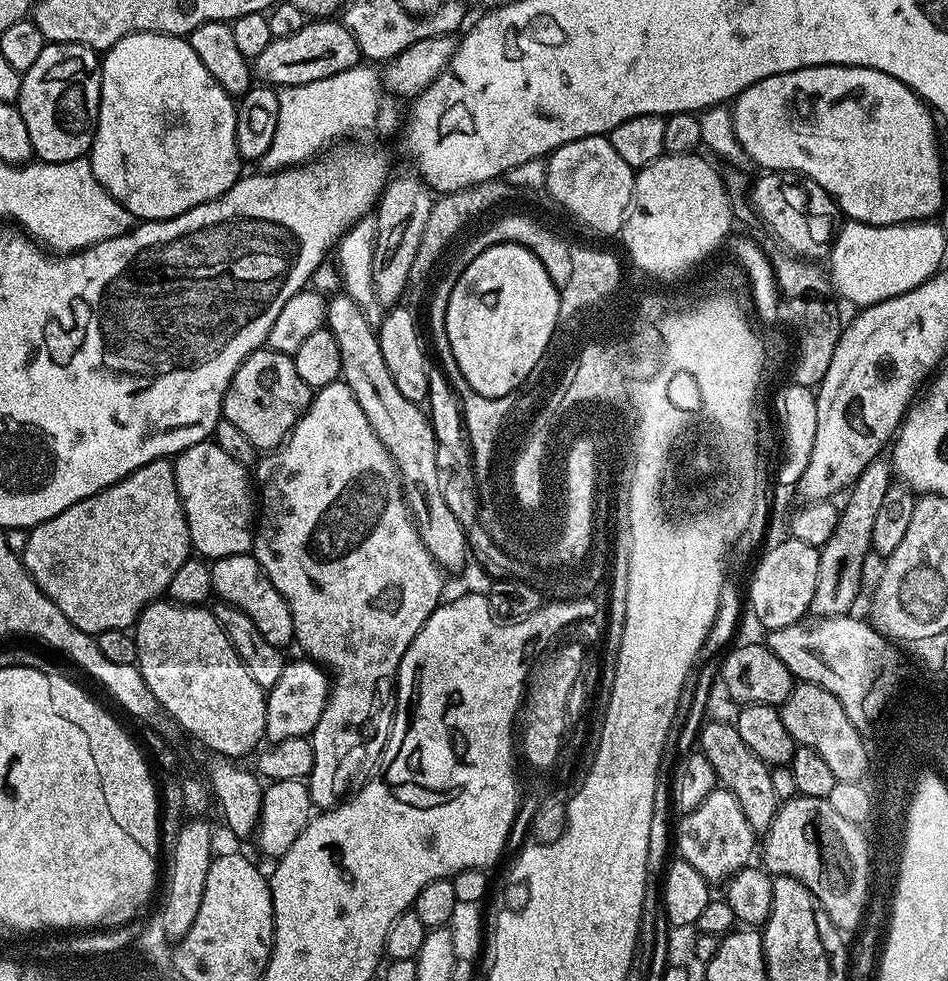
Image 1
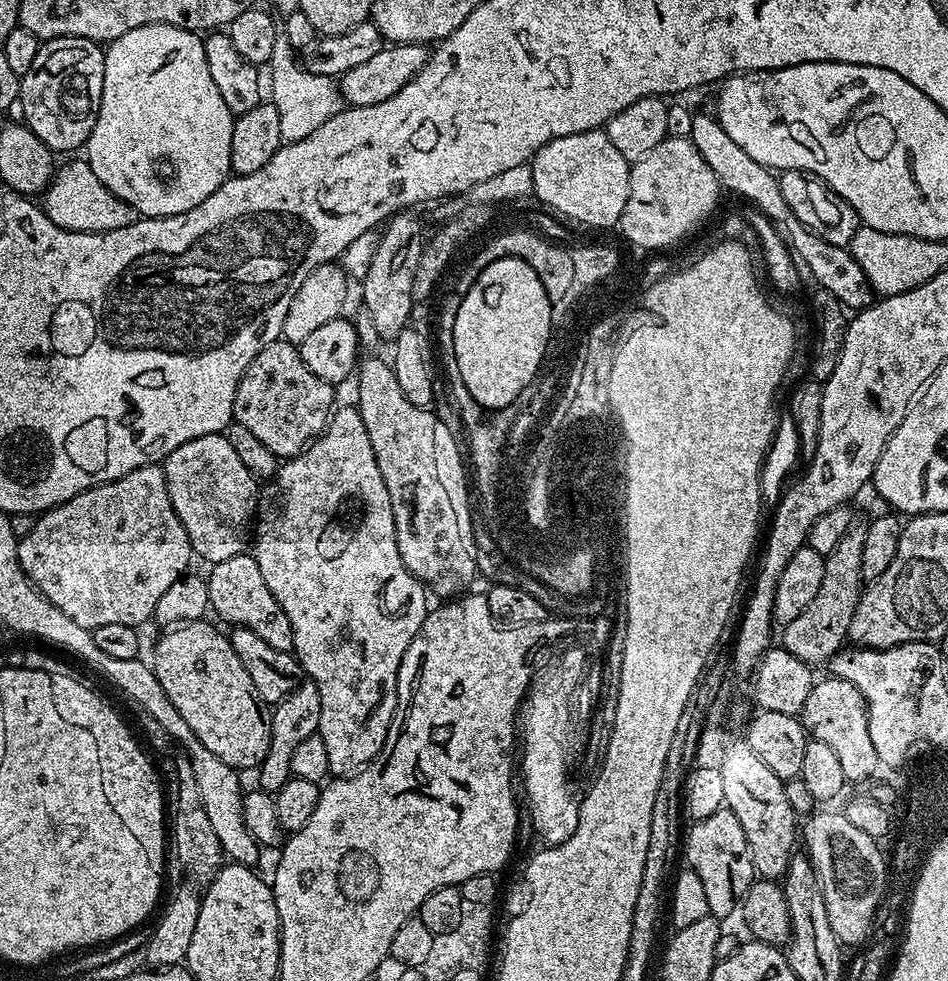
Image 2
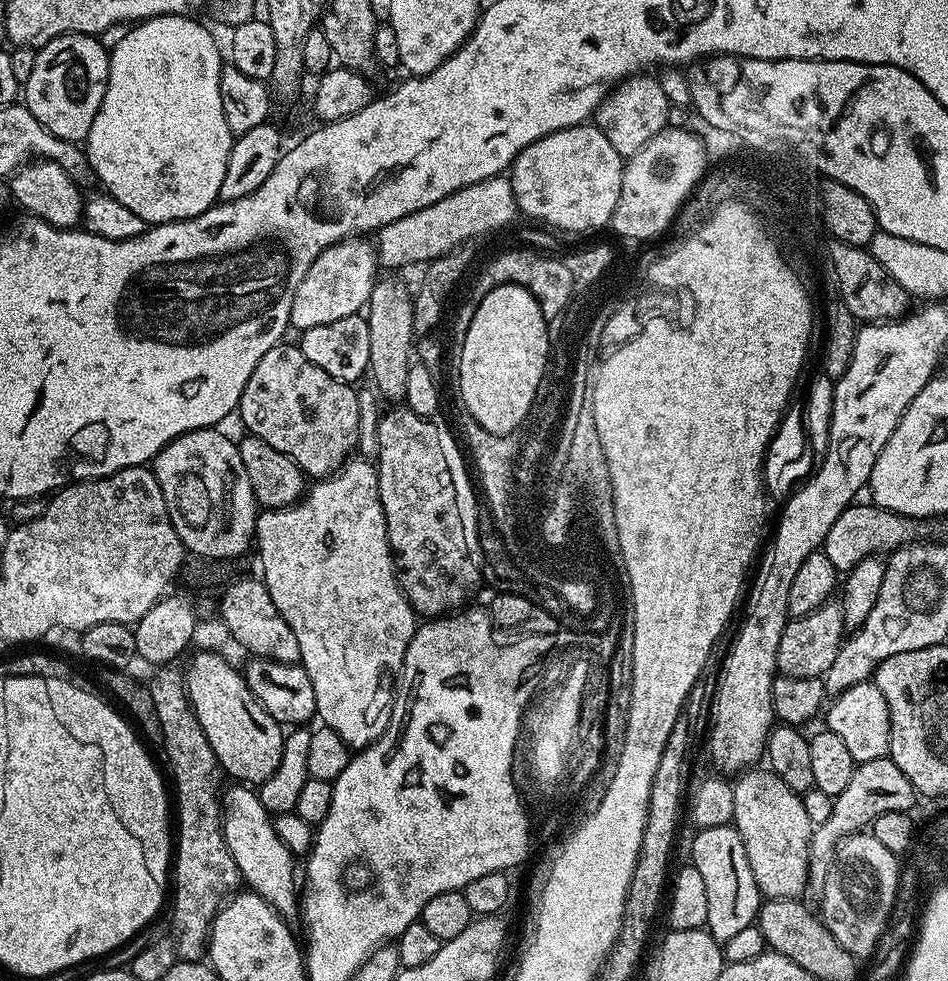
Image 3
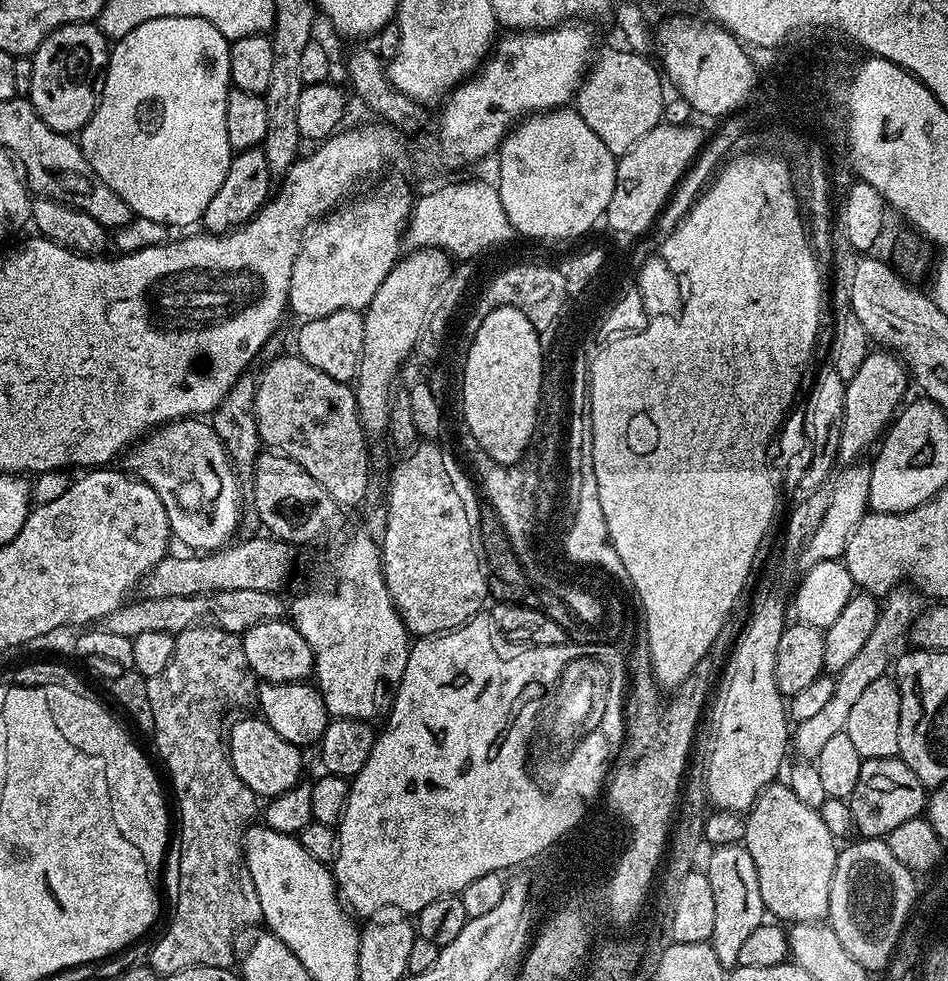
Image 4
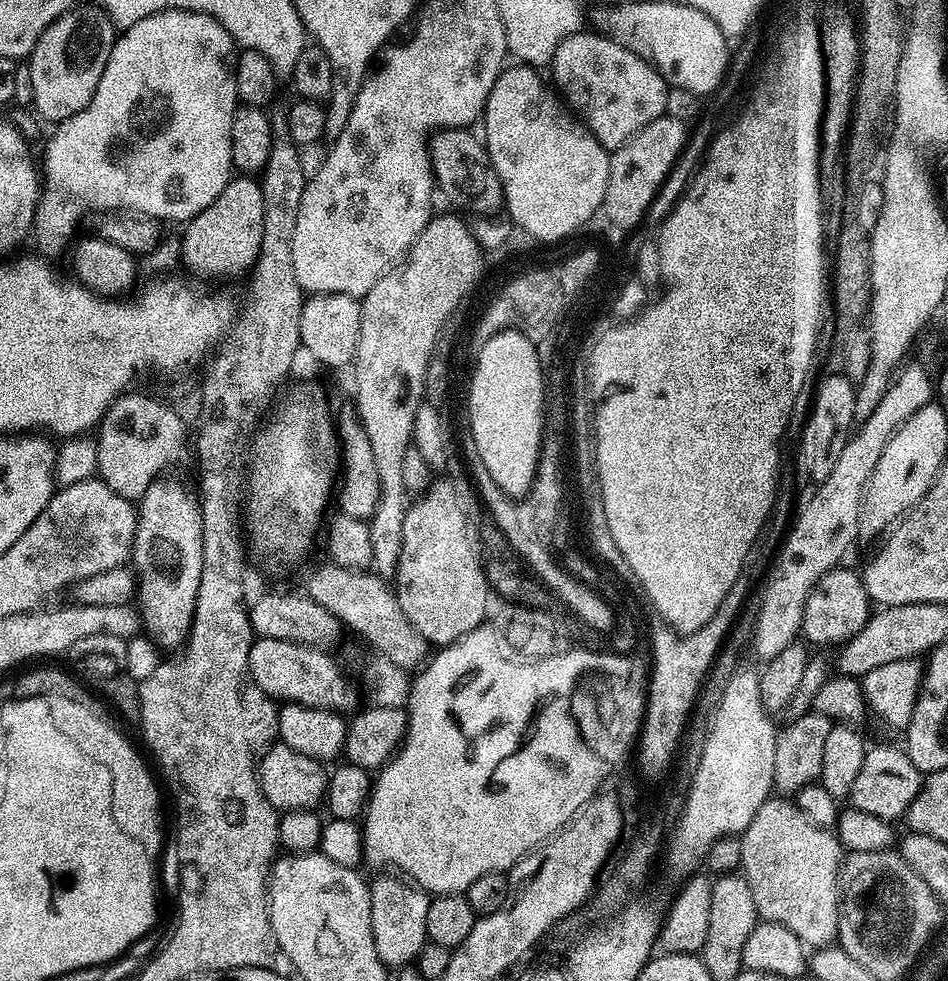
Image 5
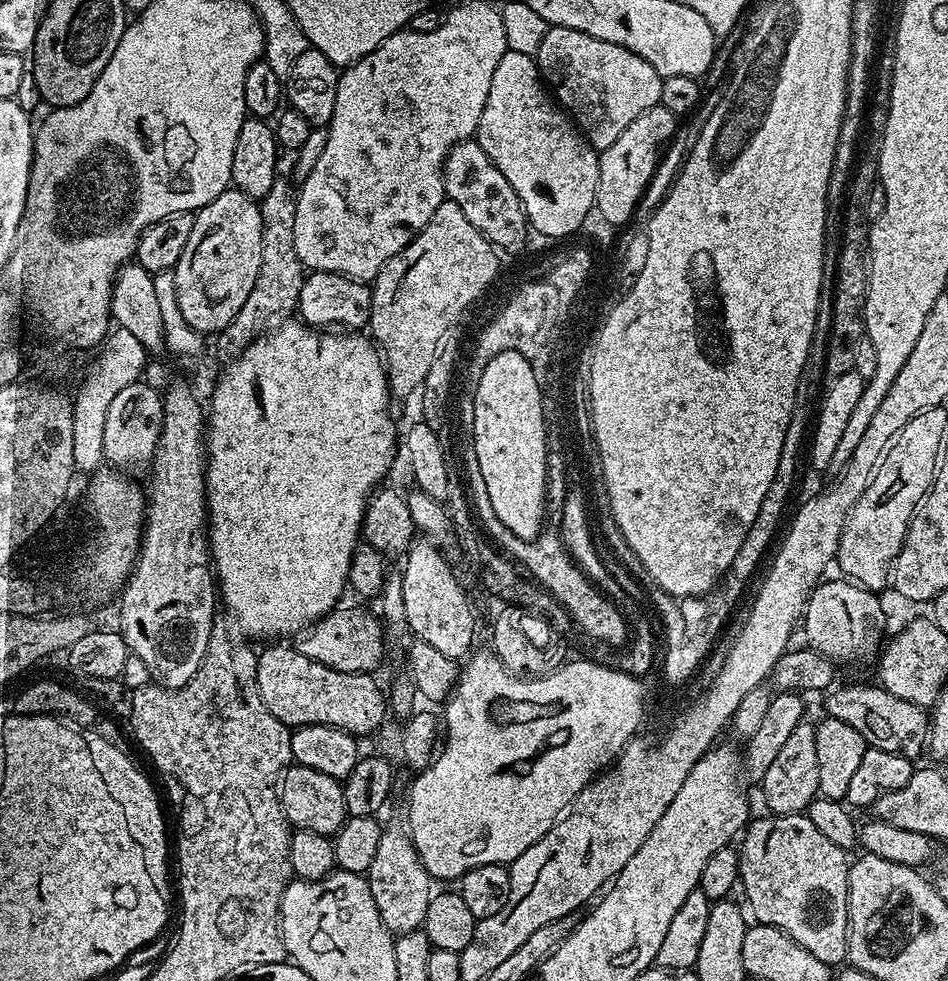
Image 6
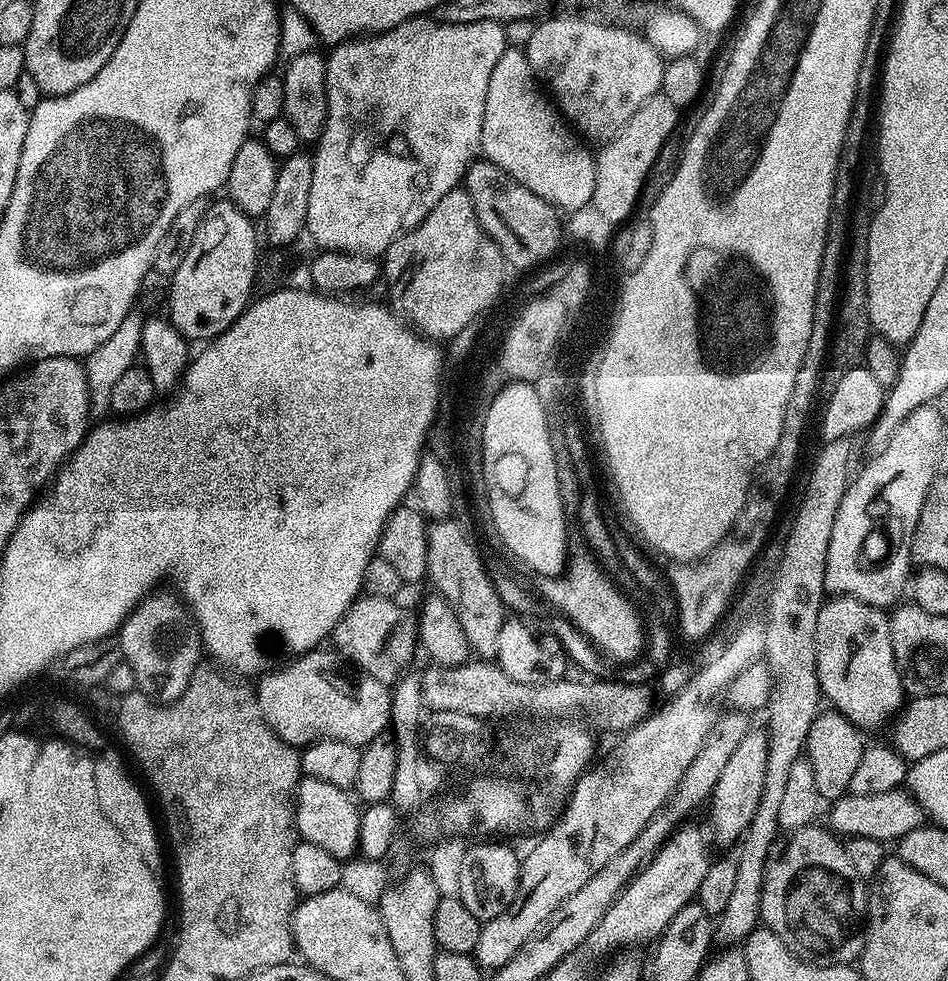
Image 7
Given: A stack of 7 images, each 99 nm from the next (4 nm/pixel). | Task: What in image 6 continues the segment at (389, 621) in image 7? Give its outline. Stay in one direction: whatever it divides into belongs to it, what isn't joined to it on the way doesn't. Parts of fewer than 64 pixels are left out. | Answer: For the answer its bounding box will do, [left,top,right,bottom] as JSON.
[294,606,386,674]

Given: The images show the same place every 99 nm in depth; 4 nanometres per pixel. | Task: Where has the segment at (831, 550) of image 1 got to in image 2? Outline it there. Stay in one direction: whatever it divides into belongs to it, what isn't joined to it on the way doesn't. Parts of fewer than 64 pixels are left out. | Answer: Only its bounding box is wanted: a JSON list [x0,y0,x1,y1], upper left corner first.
[782,526,866,666]

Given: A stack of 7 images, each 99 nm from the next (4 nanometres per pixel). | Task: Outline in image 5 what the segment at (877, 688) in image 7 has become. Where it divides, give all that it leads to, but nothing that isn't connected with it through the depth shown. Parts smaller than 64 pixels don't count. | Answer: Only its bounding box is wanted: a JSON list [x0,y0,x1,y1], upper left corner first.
[802,567,870,645]

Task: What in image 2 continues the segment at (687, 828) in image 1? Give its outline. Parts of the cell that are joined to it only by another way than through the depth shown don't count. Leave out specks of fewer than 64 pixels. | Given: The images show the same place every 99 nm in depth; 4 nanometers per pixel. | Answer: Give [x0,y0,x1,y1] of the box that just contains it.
[684,806,757,918]

